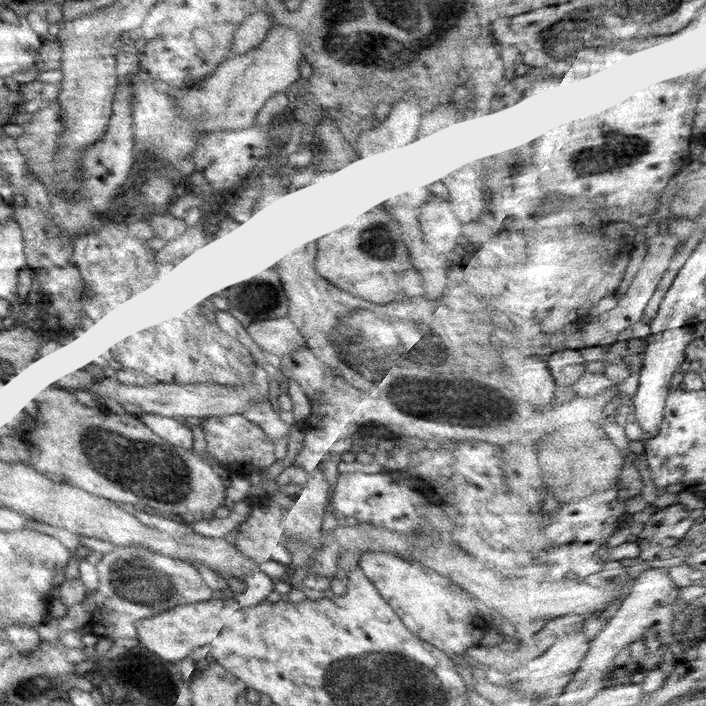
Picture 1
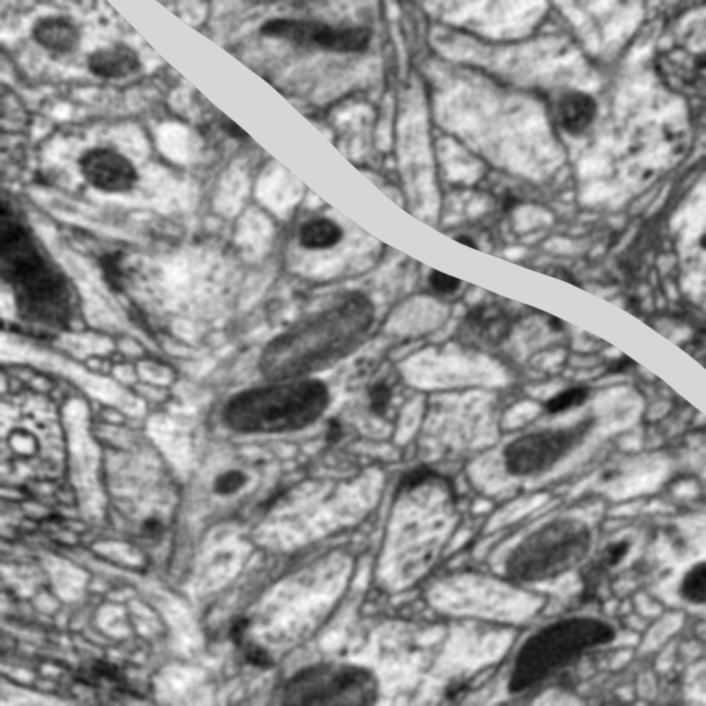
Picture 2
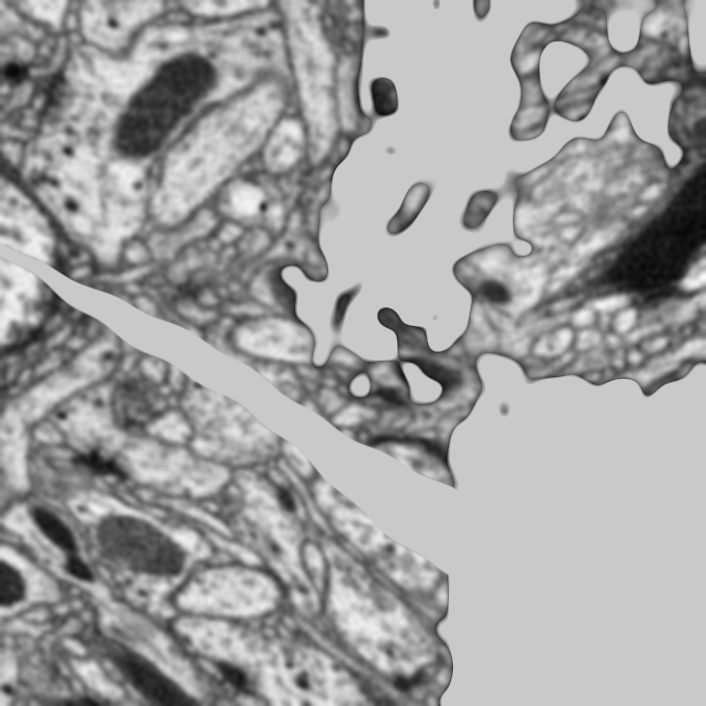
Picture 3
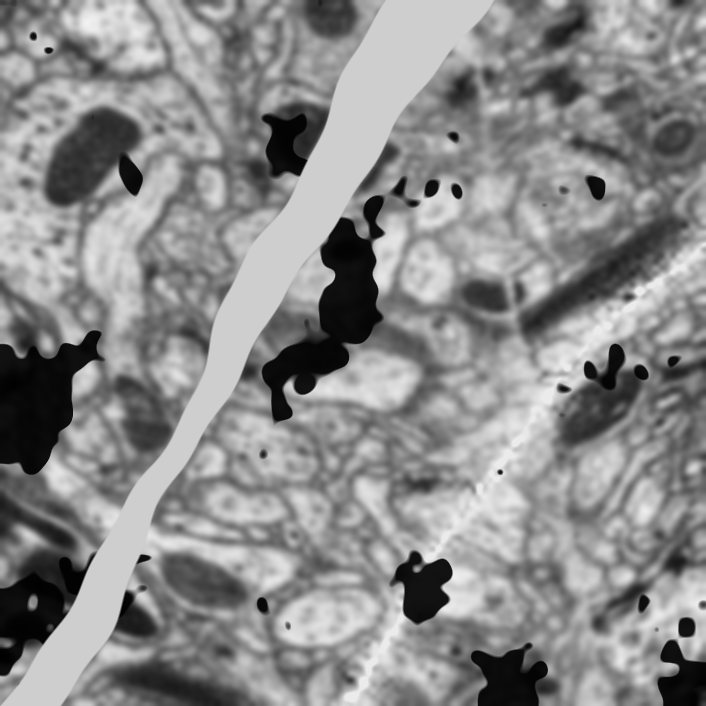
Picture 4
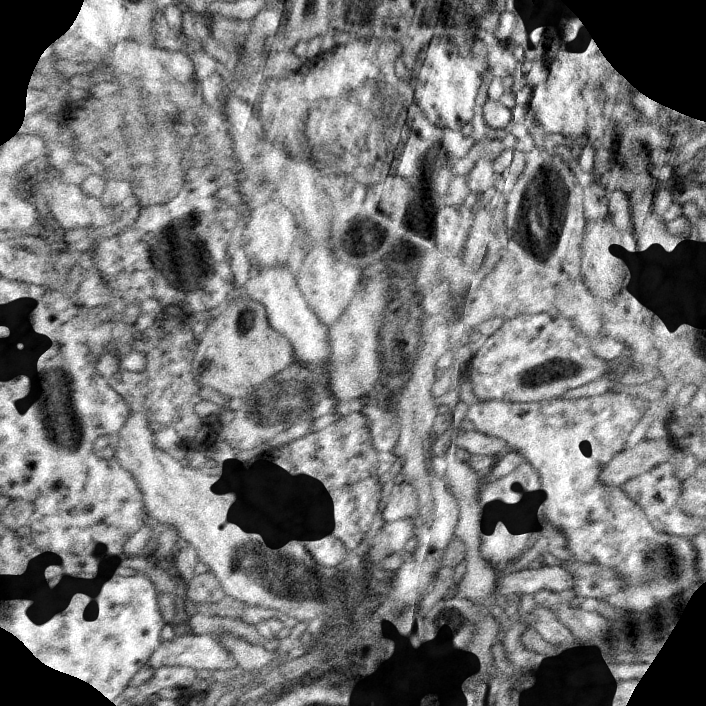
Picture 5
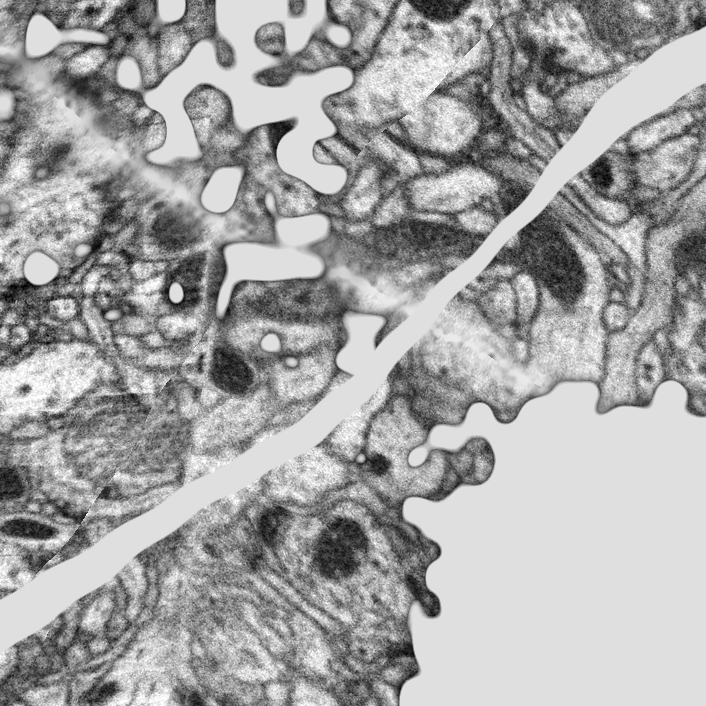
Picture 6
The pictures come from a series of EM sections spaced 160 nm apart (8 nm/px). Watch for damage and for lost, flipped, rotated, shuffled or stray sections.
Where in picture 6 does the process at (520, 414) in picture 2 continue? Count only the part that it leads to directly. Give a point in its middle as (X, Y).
(527, 287)

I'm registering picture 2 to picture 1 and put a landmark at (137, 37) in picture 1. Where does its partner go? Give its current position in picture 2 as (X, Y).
(560, 20)

